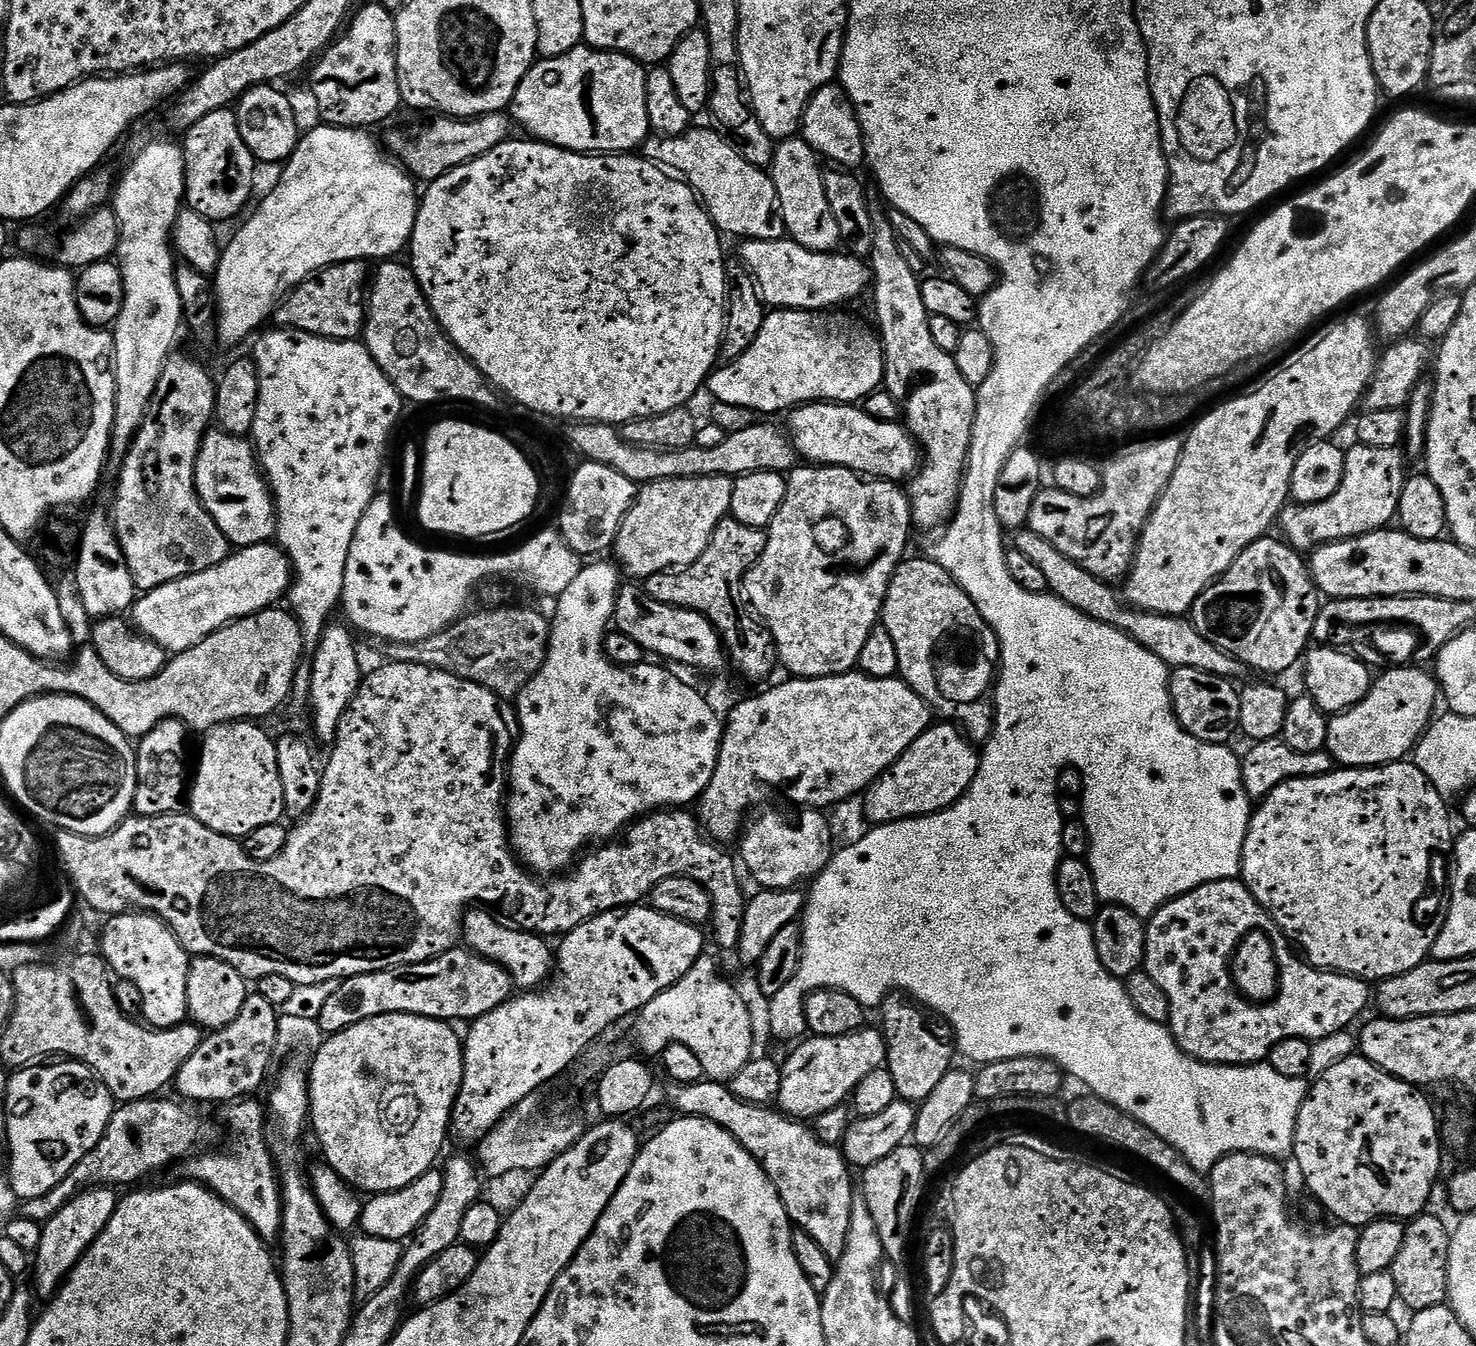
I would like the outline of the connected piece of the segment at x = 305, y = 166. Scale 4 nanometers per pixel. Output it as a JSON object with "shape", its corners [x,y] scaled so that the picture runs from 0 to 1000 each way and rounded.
{"shape":[[[217,91],[217,95],[211,95],[204,100],[202,108],[199,114],[192,123],[192,129],[190,131],[190,134],[182,143],[182,146],[173,155],[173,158],[161,171],[157,175],[157,179],[151,182],[149,188],[149,198],[145,204],[145,247],[152,256],[163,256],[167,250],[173,250],[174,247],[180,243],[181,238],[186,233],[189,225],[195,219],[198,215],[211,208],[214,203],[219,199],[222,199],[225,196],[234,196],[238,193],[245,193],[247,195],[260,195],[264,192],[268,192],[271,186],[277,184],[280,165],[282,164],[282,156],[283,154],[283,139],[283,134],[277,131],[276,127],[270,121],[267,120],[265,115],[262,114],[258,105],[255,104],[251,100],[251,97],[246,95],[229,95],[226,92]]]}

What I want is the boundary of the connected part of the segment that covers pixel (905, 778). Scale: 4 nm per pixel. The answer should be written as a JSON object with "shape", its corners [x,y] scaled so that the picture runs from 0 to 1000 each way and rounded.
{"shape":[[[632,537],[585,589],[589,613],[605,612],[607,609],[615,609],[617,606],[629,606],[639,600],[644,600],[646,596],[649,596],[649,593],[652,593],[652,590],[663,575],[664,559],[659,556],[661,556],[659,551],[657,550],[647,538]]]}

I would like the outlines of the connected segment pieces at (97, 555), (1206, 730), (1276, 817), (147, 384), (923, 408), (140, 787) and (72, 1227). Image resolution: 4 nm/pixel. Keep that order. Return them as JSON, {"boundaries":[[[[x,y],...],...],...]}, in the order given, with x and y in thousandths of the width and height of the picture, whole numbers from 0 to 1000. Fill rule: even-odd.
{"boundaries":[[[[72,380],[65,380],[57,389],[57,396],[53,398],[53,406],[50,414],[51,422],[51,440],[54,442],[54,449],[62,457],[62,459],[79,459],[86,455],[93,445],[93,438],[88,426],[88,421],[84,414],[81,401],[79,398],[79,392],[76,390],[76,384]]],[[[798,496],[796,497],[792,501],[791,504],[791,512],[793,513],[793,519],[794,519],[794,527],[795,527],[795,530],[798,533],[798,536],[801,539],[807,547],[809,548],[812,548],[814,551],[817,551],[818,553],[828,553],[831,553],[833,552],[832,549],[834,548],[835,546],[838,546],[840,537],[839,536],[839,525],[840,524],[840,516],[838,511],[838,509],[835,509],[835,506],[833,504],[831,502],[826,502],[825,501],[817,501],[817,498],[806,498],[806,496]]],[[[957,566],[936,568],[934,571],[909,570],[895,577],[883,577],[872,579],[869,581],[869,584],[860,587],[858,593],[850,598],[840,638],[840,651],[847,664],[850,664],[852,670],[861,679],[862,684],[883,708],[888,718],[910,722],[911,725],[919,725],[921,728],[928,730],[941,728],[947,724],[958,721],[970,711],[972,700],[980,685],[985,617],[984,618],[984,609],[981,607],[981,600],[978,597],[980,597],[979,592],[976,591],[969,581],[969,578],[966,578],[966,575],[963,575],[963,572],[961,572]]],[[[114,104],[102,105],[87,120],[87,126],[80,131],[77,137],[75,154],[81,166],[81,182],[79,184],[78,192],[84,207],[84,224],[76,247],[79,261],[79,295],[76,332],[72,344],[72,347],[76,349],[83,346],[85,337],[99,311],[99,305],[102,305],[104,290],[107,290],[107,281],[110,281],[114,265],[117,264],[119,259],[117,258],[122,250],[122,244],[123,245],[125,233],[119,210],[121,193],[118,189],[117,172],[125,151],[125,111],[121,106],[116,107]]],[[[591,144],[589,145],[588,152],[592,174],[589,191],[589,221],[593,225],[593,243],[596,256],[599,258],[598,288],[609,299],[611,314],[625,334],[625,344],[614,363],[615,374],[618,377],[618,389],[623,395],[624,392],[626,395],[633,396],[648,383],[648,374],[650,372],[650,361],[653,359],[653,349],[656,347],[656,335],[659,331],[659,317],[661,310],[661,288],[652,281],[647,264],[638,260],[633,255],[627,224],[625,224],[624,206],[617,201],[616,195],[611,192],[609,186],[610,178],[604,168],[600,149],[596,145]]],[[[110,535],[102,545],[94,548],[92,559],[92,592],[89,603],[93,606],[121,606],[128,600],[131,571],[127,568],[129,542],[122,535]]],[[[66,881],[51,889],[47,893],[37,902],[37,905],[30,907],[28,923],[23,932],[23,948],[24,945],[24,959],[32,964],[37,964],[41,955],[51,943],[51,939],[58,932],[60,926],[72,914],[75,905],[79,900],[80,894],[79,883],[76,881]]]]}

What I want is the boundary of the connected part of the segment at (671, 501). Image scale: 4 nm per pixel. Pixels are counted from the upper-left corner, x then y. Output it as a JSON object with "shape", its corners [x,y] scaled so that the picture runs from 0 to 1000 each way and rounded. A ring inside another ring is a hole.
{"shape":[[[479,354],[446,357],[436,360],[417,397],[416,416],[422,427],[436,432],[446,425],[465,422],[476,415],[484,394],[494,383],[497,359],[495,354]]]}

